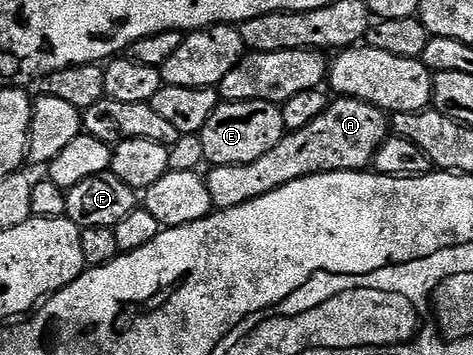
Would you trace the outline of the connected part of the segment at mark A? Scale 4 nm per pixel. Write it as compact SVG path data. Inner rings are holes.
M337 97L311 125L291 131L263 157L243 165L210 166L205 175L207 193L218 211L235 209L247 201L255 201L291 181L328 171L363 171L372 164L377 150L391 134L391 119L375 105L358 99Z

